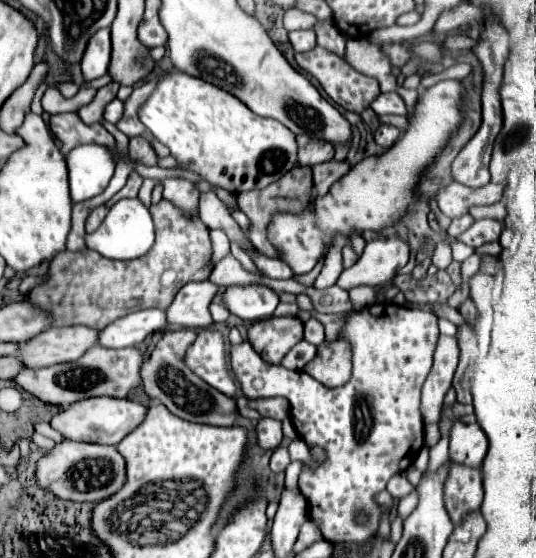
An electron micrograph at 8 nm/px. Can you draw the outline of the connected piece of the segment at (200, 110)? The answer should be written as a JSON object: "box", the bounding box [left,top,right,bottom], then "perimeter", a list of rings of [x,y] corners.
{"box":[140,71,298,195],"perimeter":[[[170,71],[166,77],[162,77],[156,91],[148,97],[146,105],[142,105],[140,119],[146,125],[146,129],[170,149],[170,155],[184,169],[190,169],[198,173],[204,181],[236,195],[242,191],[268,187],[298,163],[296,135],[288,127],[284,127],[276,119],[266,119],[252,113],[232,93],[182,71]]]}

